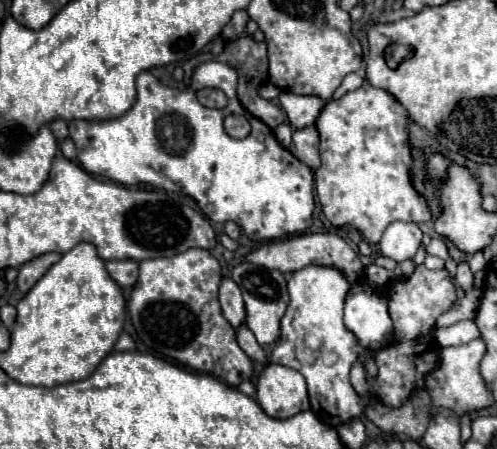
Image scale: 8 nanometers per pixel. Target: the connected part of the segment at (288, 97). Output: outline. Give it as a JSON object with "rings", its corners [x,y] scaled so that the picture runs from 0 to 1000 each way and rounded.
{"rings":[[[565,205],[561,227],[565,227],[569,245],[577,249],[581,276],[594,290],[630,281],[646,241],[650,241],[646,218],[638,218],[638,214],[602,214],[602,209],[590,209],[590,205]]]}

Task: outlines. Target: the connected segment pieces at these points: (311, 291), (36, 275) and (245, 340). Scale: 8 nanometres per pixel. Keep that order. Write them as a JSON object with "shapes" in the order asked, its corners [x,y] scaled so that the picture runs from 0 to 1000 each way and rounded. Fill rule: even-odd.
{"shapes":[[[[618,592],[590,606],[581,619],[586,673],[565,713],[565,748],[545,788],[545,806],[594,820],[614,837],[630,922],[670,953],[706,931],[722,931],[734,909],[730,886],[718,882],[702,851],[706,811],[734,784],[734,775],[718,766],[714,748],[690,722],[698,650],[702,628],[678,597]]],[[[87,566],[87,570],[74,570],[70,579],[62,579],[62,584],[54,584],[54,588],[46,588],[42,597],[38,597],[38,615],[34,615],[34,641],[38,641],[38,650],[58,650],[66,637],[70,637],[70,628],[119,579],[123,570],[119,566]]],[[[485,726],[485,731],[477,735],[477,762],[481,762],[481,771],[493,780],[493,788],[497,788],[501,797],[509,797],[509,802],[517,802],[517,806],[525,806],[525,811],[541,811],[541,802],[537,802],[537,793],[533,793],[533,780],[521,771],[521,762],[513,757],[509,739],[505,739],[497,726]]]]}

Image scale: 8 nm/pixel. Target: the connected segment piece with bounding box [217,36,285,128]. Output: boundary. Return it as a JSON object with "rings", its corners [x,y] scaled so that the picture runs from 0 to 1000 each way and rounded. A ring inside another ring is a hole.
{"rings":[[[481,80],[465,94],[457,94],[453,102],[453,116],[441,120],[437,129],[441,138],[457,138],[465,147],[473,147],[481,156],[481,196],[477,196],[477,214],[485,223],[485,232],[521,267],[529,267],[541,285],[553,285],[561,281],[573,258],[569,258],[569,245],[553,232],[545,232],[541,223],[529,223],[521,214],[521,196],[537,183],[537,102],[533,94],[513,94],[505,80]],[[561,263],[561,267],[557,267]]]}

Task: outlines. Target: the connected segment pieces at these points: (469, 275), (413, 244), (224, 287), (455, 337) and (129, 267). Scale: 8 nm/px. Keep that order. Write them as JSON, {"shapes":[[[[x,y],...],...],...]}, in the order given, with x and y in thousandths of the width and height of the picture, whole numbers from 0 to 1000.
{"shapes":[[[[924,584],[920,606],[915,606],[915,624],[932,646],[944,646],[952,637],[952,606],[944,601],[940,584]]],[[[791,494],[779,503],[763,552],[767,566],[779,575],[791,575],[795,584],[811,584],[835,570],[843,543],[847,543],[851,517],[835,494]]],[[[449,619],[441,641],[441,673],[449,686],[449,704],[469,731],[481,731],[481,722],[493,722],[493,677],[489,677],[481,637],[465,619]]],[[[928,713],[903,731],[879,731],[871,739],[871,753],[879,757],[879,766],[887,775],[895,771],[924,771],[924,766],[940,766],[956,753],[968,753],[968,739],[960,731],[960,722],[952,713]]],[[[219,579],[211,588],[219,615],[243,637],[243,641],[256,641],[256,637],[268,637],[272,624],[276,624],[276,606],[280,606],[280,592],[272,579]]]]}

